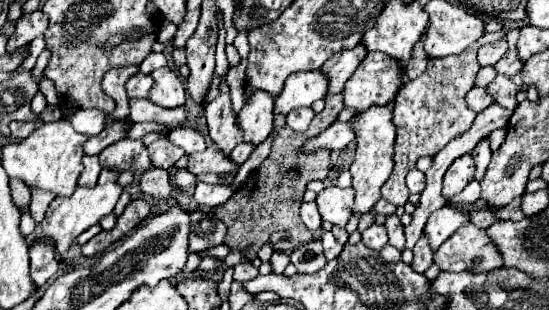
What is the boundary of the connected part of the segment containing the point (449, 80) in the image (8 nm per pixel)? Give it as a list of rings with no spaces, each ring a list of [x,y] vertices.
[[[486,33],[480,37],[480,41],[472,43],[464,53],[450,55],[444,59],[430,59],[426,71],[416,77],[408,79],[404,87],[398,91],[394,101],[394,115],[392,121],[396,125],[396,141],[394,141],[394,171],[390,179],[382,187],[382,197],[394,205],[404,205],[408,201],[408,187],[404,183],[404,177],[410,169],[416,167],[416,161],[420,157],[434,157],[446,143],[450,143],[456,135],[470,129],[470,125],[476,119],[476,113],[472,113],[466,107],[466,93],[474,87],[476,75],[480,71],[480,65],[476,61],[476,51],[486,43],[494,43],[502,39],[504,33]]]

